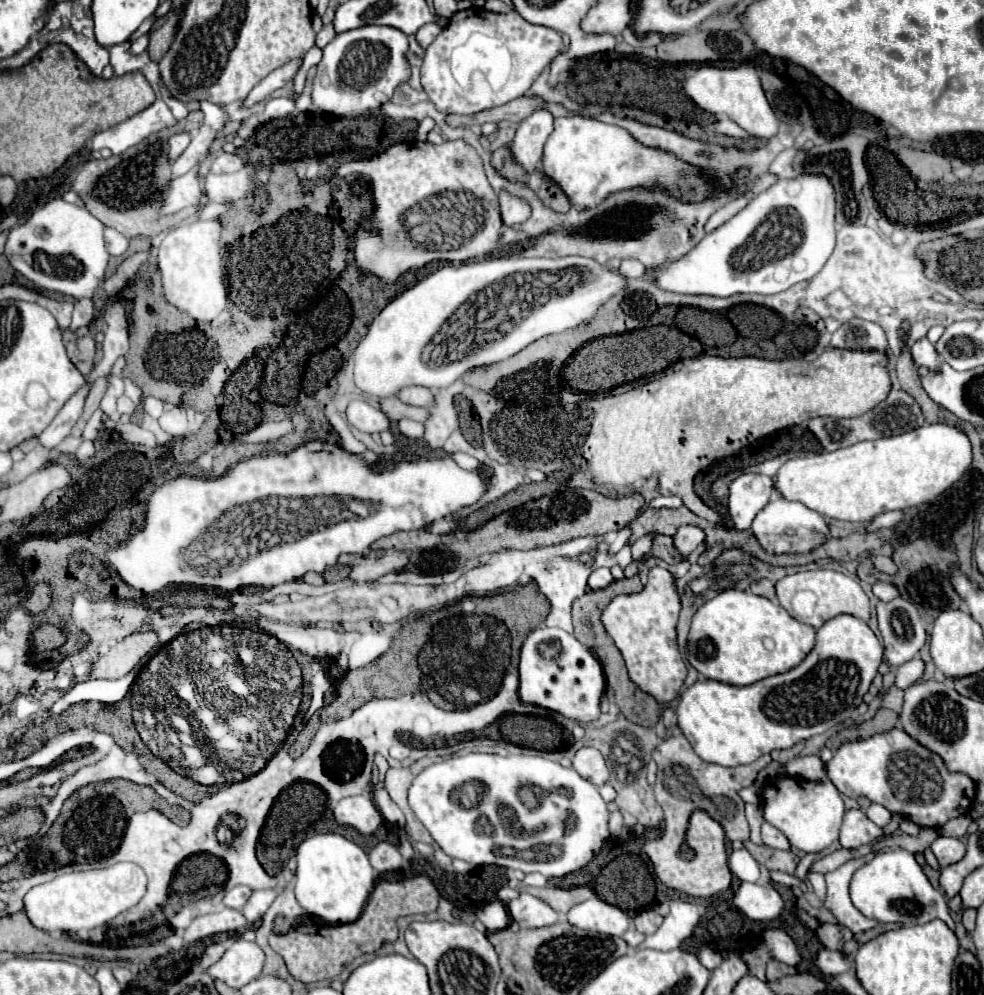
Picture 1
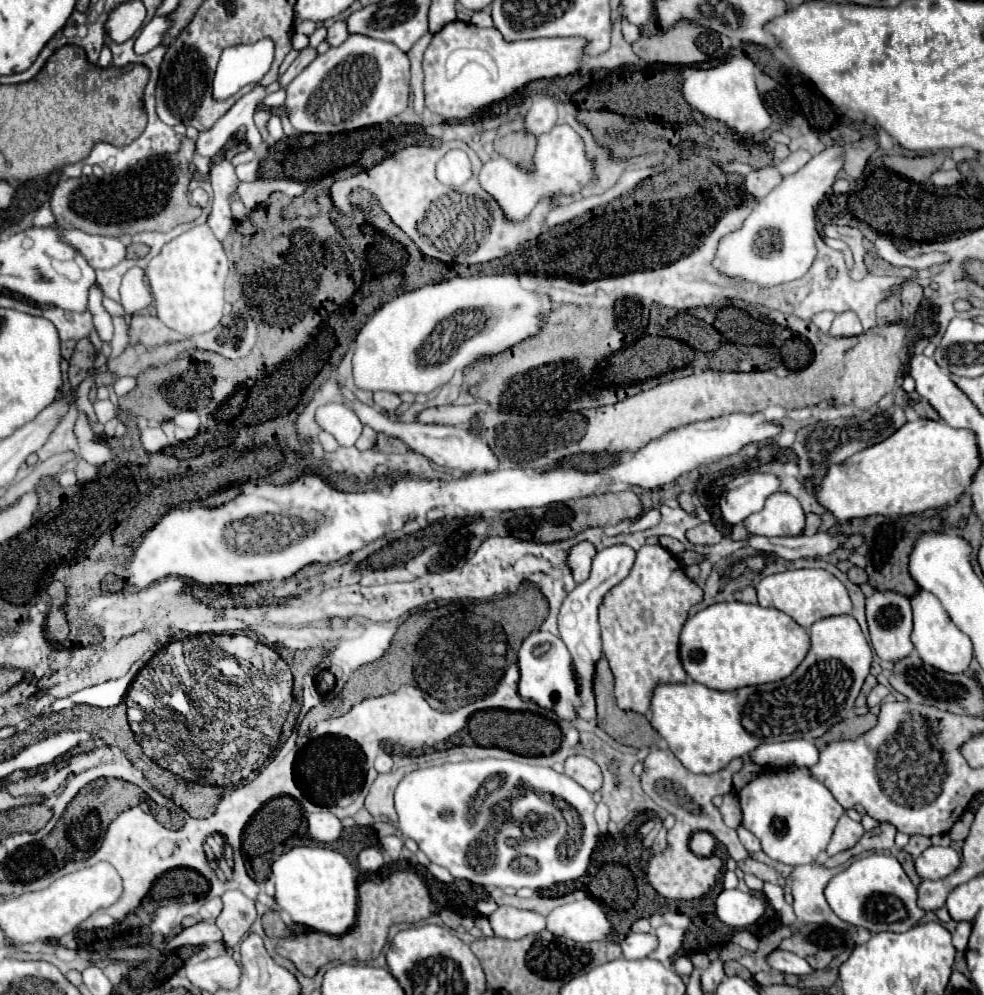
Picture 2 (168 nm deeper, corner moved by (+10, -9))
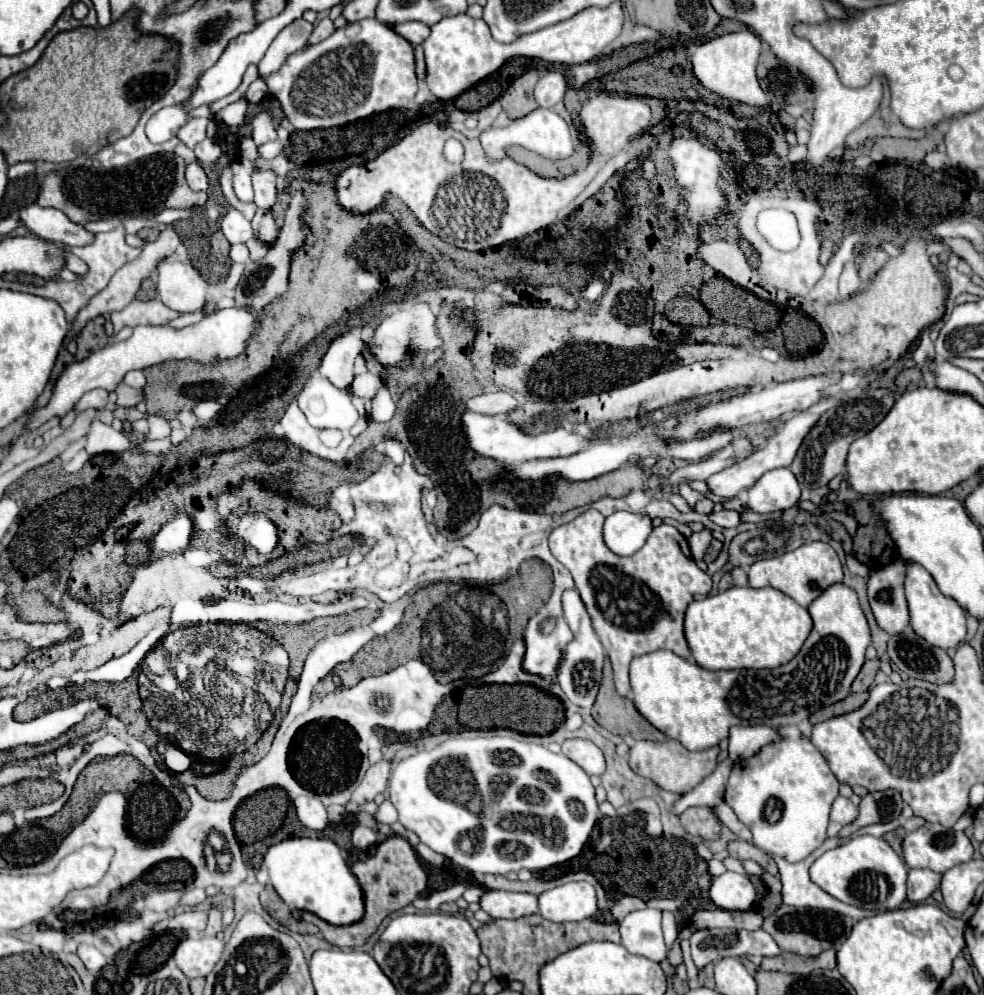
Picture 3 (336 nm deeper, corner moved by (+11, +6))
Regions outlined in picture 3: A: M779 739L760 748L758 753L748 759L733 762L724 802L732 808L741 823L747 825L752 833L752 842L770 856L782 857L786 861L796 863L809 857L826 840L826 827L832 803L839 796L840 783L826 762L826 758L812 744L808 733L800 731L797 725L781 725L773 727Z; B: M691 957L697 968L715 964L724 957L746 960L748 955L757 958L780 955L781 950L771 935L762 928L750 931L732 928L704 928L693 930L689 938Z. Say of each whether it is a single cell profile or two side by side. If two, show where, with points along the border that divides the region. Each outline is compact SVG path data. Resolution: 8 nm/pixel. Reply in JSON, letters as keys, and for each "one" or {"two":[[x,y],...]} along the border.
{"A":"one","B":"one"}

